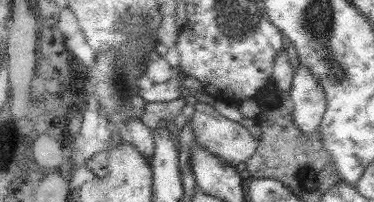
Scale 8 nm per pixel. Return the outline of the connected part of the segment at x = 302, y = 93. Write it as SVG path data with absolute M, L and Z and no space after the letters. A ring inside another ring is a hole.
M299 67L293 75L289 98L293 104L293 122L309 138L317 132L321 119L327 109L325 92L309 74L309 70Z

